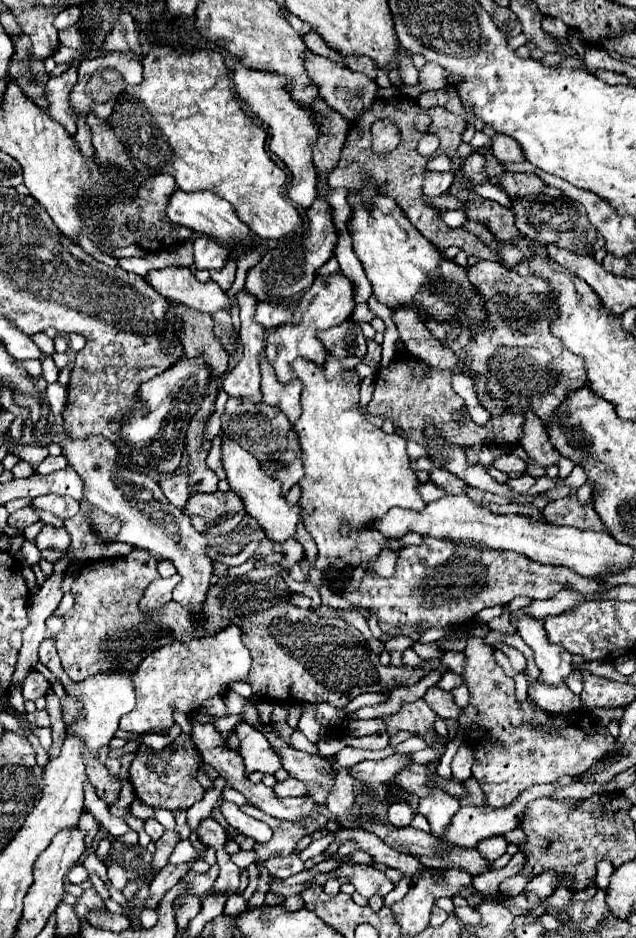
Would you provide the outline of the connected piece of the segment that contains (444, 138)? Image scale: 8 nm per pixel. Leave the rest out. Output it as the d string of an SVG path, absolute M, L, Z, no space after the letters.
M433 107L433 109L427 109L425 113L433 119L427 133L433 133L433 135L437 135L441 139L437 155L449 153L451 159L457 157L457 147L461 143L461 135L465 131L467 119L459 117L459 115L453 115L451 111L447 111L443 107Z

